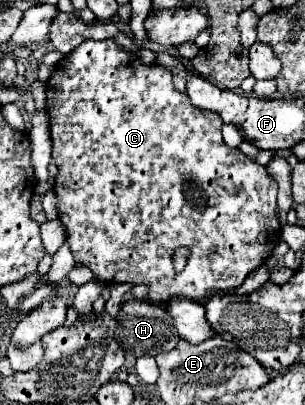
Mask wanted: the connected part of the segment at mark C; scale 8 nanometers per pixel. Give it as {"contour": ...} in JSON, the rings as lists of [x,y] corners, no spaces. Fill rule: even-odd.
{"contour":[[[88,40],[86,44],[80,44],[78,48],[74,48],[74,52],[66,54],[56,70],[50,76],[50,84],[46,82],[48,90],[46,90],[46,110],[50,116],[50,134],[52,134],[52,158],[58,166],[58,174],[56,174],[56,182],[54,182],[54,192],[58,198],[58,212],[60,212],[60,222],[66,230],[66,240],[68,246],[72,250],[72,256],[76,260],[78,266],[88,266],[96,280],[102,282],[130,282],[130,284],[148,284],[150,292],[148,292],[148,300],[150,302],[160,302],[164,304],[166,300],[170,300],[170,296],[184,296],[190,300],[202,300],[206,298],[210,292],[222,290],[222,292],[230,292],[234,288],[238,288],[244,278],[256,270],[260,264],[264,264],[264,260],[272,254],[274,246],[280,240],[280,222],[276,216],[276,192],[278,192],[278,184],[274,184],[274,180],[268,176],[266,168],[252,162],[248,156],[244,156],[240,150],[228,148],[222,140],[222,118],[216,112],[208,112],[208,110],[200,110],[194,108],[190,104],[190,98],[178,90],[174,90],[172,86],[172,74],[170,70],[162,68],[160,64],[142,64],[140,56],[134,52],[124,50],[122,46],[118,46],[114,40],[102,40],[102,42],[94,42]],[[176,248],[188,248],[188,264],[184,266],[184,270],[178,274],[174,272],[172,264],[174,264],[174,250]]]}

